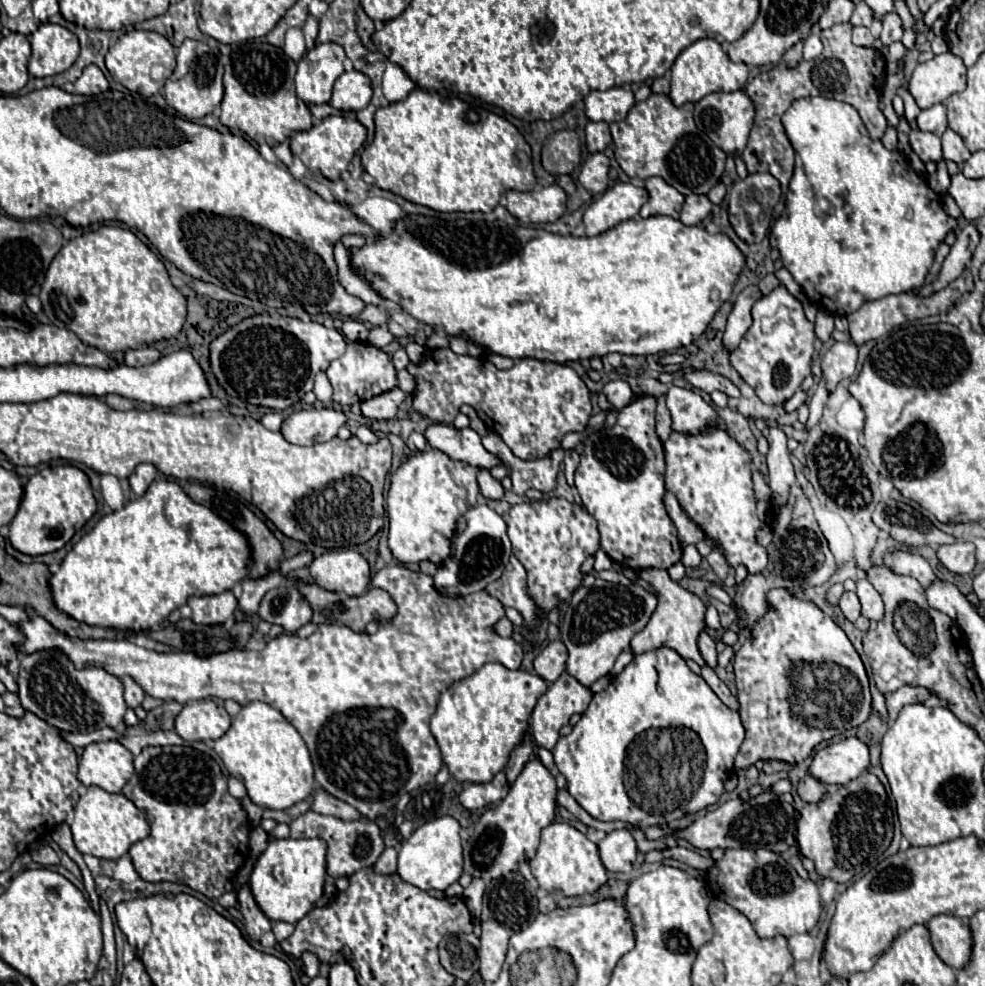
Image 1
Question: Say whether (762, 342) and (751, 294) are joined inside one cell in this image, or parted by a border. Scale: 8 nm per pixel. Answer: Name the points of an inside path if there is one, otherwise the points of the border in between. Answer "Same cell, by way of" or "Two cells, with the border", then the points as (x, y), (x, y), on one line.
Two cells, with the border (730, 352), (733, 352), (739, 346), (741, 339), (743, 339), (749, 327), (751, 327), (751, 309), (762, 296)

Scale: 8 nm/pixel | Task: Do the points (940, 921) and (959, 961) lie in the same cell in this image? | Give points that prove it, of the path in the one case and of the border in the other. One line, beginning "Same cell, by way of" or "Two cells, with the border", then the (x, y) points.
Same cell, by way of (936, 930)

